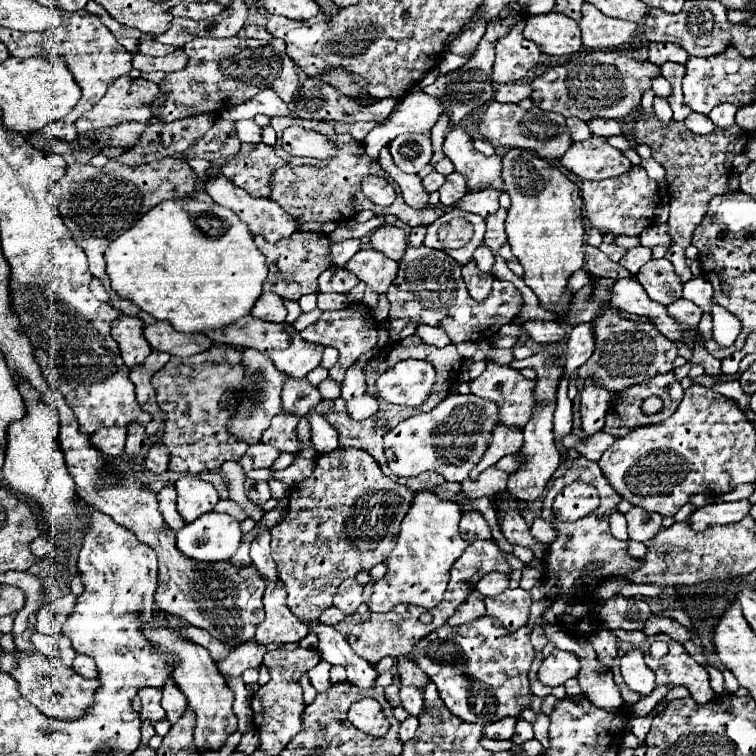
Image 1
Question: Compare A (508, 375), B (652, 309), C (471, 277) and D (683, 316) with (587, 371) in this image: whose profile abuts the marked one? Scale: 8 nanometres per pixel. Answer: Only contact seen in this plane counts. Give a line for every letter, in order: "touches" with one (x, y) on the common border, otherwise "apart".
A: apart
B: touches (661, 332)
C: apart
D: apart

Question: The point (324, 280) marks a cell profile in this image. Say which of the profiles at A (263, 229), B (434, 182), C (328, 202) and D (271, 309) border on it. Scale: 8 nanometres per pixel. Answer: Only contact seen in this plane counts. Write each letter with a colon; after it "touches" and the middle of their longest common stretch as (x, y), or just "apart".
A: apart
B: apart
C: apart
D: apart

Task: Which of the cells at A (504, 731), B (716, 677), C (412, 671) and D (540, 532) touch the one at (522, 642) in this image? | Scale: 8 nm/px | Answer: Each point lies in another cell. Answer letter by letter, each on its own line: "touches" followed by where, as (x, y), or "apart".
A: touches (500, 719)
B: apart
C: touches (419, 667)
D: apart

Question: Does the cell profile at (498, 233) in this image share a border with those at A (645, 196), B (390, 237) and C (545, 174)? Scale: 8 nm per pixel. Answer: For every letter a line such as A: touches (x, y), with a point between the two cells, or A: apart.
A: apart
B: apart
C: touches (504, 226)

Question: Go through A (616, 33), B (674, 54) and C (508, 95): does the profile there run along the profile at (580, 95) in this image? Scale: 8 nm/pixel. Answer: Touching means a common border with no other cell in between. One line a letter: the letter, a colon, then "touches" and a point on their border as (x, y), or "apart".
A: touches (600, 49)
B: touches (653, 62)
C: touches (531, 88)

